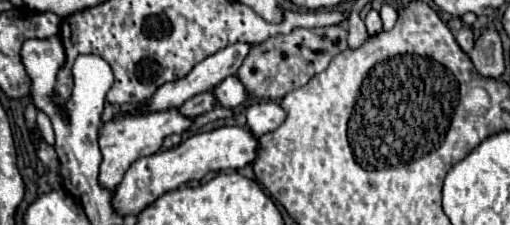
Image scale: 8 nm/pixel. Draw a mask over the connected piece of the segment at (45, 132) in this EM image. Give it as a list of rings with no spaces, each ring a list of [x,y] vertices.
[[[37,112],[37,124],[39,124],[39,130],[41,130],[43,140],[45,140],[49,146],[55,146],[55,136],[53,136],[51,122],[49,122],[49,118],[47,118],[43,112]]]

